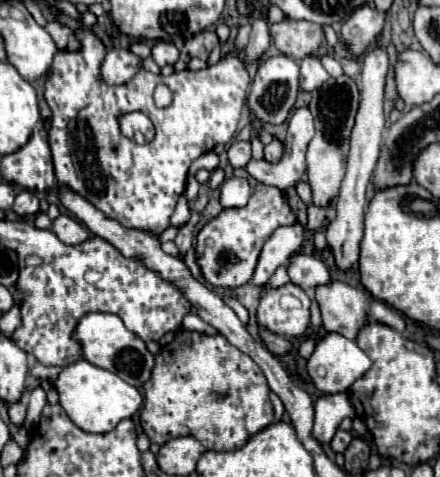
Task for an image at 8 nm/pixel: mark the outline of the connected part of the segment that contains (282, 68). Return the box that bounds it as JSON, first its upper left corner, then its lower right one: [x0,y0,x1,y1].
[248,55,300,125]

